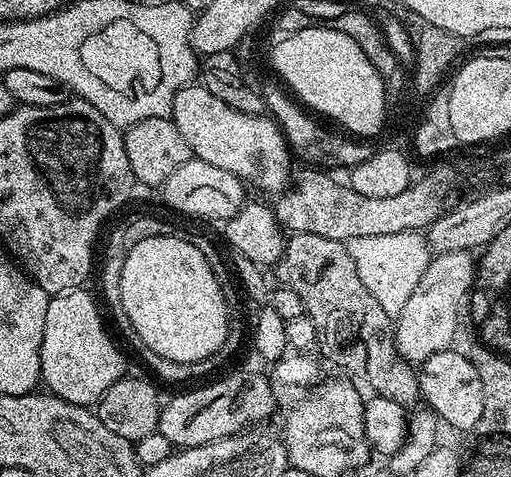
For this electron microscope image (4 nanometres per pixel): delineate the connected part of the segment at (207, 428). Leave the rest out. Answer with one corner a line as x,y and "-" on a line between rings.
234,372
231,376
226,376
223,380
216,380
217,378
211,379
209,382
211,384
206,384
203,388
194,388
191,392
182,392
179,396
174,396
169,401
168,399
163,403
162,413
160,414
160,418
158,419
158,430
160,434
164,434
164,438
168,438
168,442
175,449
181,450
184,448
195,448
196,446
204,446
208,442
212,442
213,440
219,440
220,438
228,438
232,434
236,434
237,432
245,432
251,426
258,426
261,420
266,420
270,415
274,412
274,392
270,389
271,381
261,376
258,372

